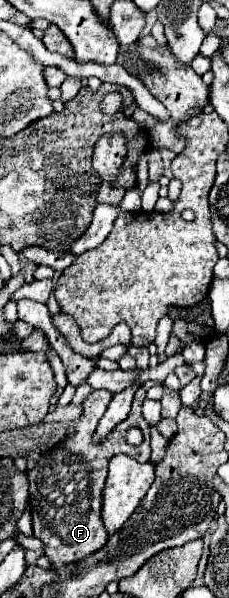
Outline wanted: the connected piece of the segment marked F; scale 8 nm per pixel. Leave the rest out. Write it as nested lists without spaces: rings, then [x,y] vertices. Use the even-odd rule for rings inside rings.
[[[144,386],[136,390],[134,404],[130,410],[130,416],[124,420],[124,424],[118,424],[104,440],[104,444],[92,444],[92,436],[96,430],[98,420],[102,418],[108,402],[110,392],[108,390],[94,390],[84,400],[84,412],[82,418],[72,424],[72,432],[64,444],[58,444],[56,448],[48,450],[44,458],[38,460],[36,468],[28,470],[30,480],[30,502],[32,502],[32,524],[34,524],[34,536],[44,542],[44,554],[50,560],[52,568],[60,568],[72,562],[78,562],[94,552],[98,552],[108,542],[108,532],[102,524],[100,510],[102,510],[102,488],[106,480],[108,462],[116,454],[128,454],[138,462],[150,460],[150,424],[142,416],[142,402],[146,398]],[[130,428],[140,428],[144,434],[144,442],[140,446],[130,446],[126,442],[126,432]]]

